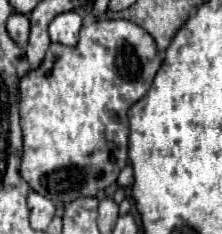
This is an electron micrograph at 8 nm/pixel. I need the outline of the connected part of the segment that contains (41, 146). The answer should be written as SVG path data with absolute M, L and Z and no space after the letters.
M96 20L96 22L90 22L80 30L80 40L74 48L68 48L68 46L62 46L62 44L52 44L46 52L46 58L44 58L42 66L38 70L30 70L20 80L20 126L22 126L22 132L24 132L24 154L22 154L20 174L30 184L30 188L34 192L50 198L52 202L68 204L68 202L72 202L76 198L82 198L82 196L96 196L100 190L114 184L120 170L128 164L128 134L130 134L128 116L126 116L128 108L148 92L158 68L160 68L160 58L158 58L154 38L142 26L138 26L130 20Z

